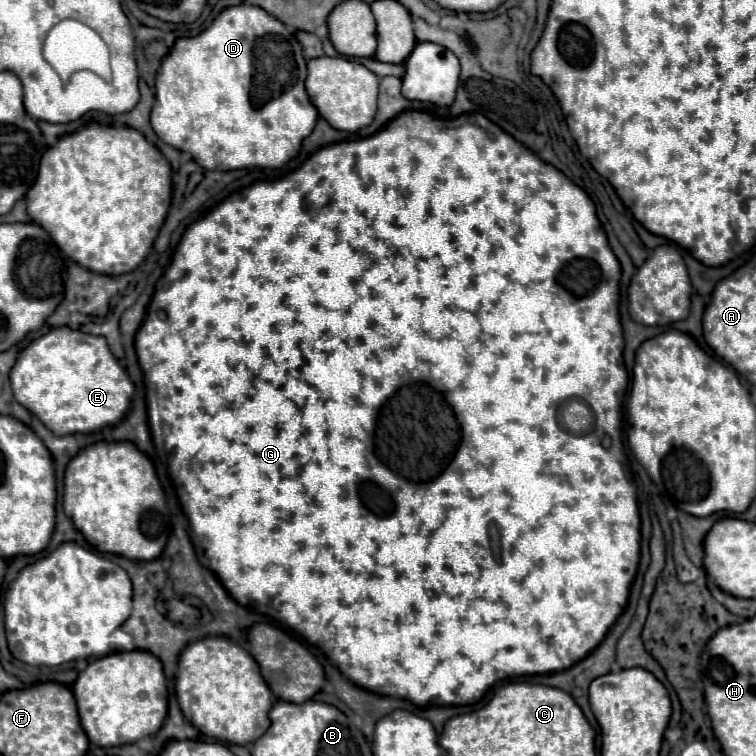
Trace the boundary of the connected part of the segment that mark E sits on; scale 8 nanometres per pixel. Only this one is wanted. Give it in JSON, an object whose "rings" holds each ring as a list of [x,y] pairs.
{"rings":[[[58,327],[34,339],[10,371],[14,399],[34,413],[54,435],[92,433],[118,423],[132,399],[134,385],[110,353],[106,339]]]}

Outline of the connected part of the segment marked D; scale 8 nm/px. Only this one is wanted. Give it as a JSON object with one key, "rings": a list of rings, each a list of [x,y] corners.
{"rings":[[[254,5],[228,7],[198,37],[174,43],[156,77],[156,103],[150,123],[164,143],[190,153],[208,171],[244,167],[280,169],[300,153],[302,141],[312,133],[318,119],[318,111],[306,95],[304,79],[306,59],[302,47],[284,23]]]}

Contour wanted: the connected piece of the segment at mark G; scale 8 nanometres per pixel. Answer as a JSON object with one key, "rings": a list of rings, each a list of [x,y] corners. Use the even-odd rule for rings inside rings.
{"rings":[[[406,111],[398,115],[394,121],[390,121],[386,127],[382,127],[376,135],[370,135],[360,141],[326,145],[318,149],[314,155],[310,155],[302,167],[278,181],[258,181],[242,189],[240,193],[230,195],[186,229],[186,233],[178,243],[170,267],[156,283],[156,293],[148,307],[146,321],[142,323],[136,335],[136,353],[138,353],[140,367],[144,371],[152,440],[153,443],[162,444],[168,451],[169,474],[178,491],[182,509],[188,518],[189,537],[201,566],[214,571],[220,583],[224,585],[224,589],[242,607],[254,609],[280,623],[286,623],[290,629],[300,633],[306,641],[318,645],[328,657],[332,657],[338,663],[340,672],[350,681],[378,695],[408,699],[416,705],[474,705],[484,697],[484,693],[496,681],[518,677],[518,675],[554,673],[554,671],[564,671],[570,665],[576,665],[582,657],[586,657],[600,645],[608,629],[624,611],[628,603],[630,583],[636,575],[638,559],[640,559],[640,517],[636,505],[636,487],[630,483],[622,465],[626,453],[616,437],[618,435],[616,431],[621,431],[625,425],[620,395],[624,395],[624,391],[628,389],[628,371],[622,357],[624,335],[622,335],[620,313],[618,313],[618,283],[620,283],[620,263],[608,245],[606,233],[600,227],[590,197],[578,185],[574,185],[564,173],[544,163],[528,147],[514,141],[514,137],[504,133],[498,125],[494,125],[490,119],[482,117],[480,113],[464,113],[456,119],[442,121],[430,113]],[[570,397],[580,397],[590,407],[596,417],[594,433],[570,435],[556,423],[556,411],[560,403]],[[418,487],[420,487],[420,513],[416,509]]]}

